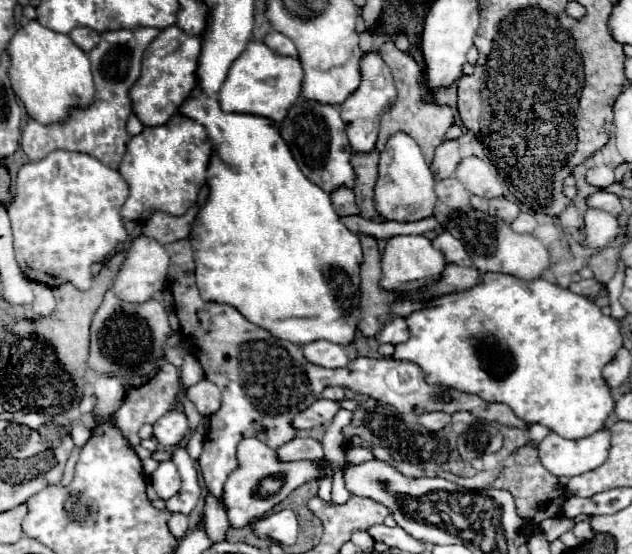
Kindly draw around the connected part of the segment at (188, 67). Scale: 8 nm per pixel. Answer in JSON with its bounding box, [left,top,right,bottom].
[129,26,201,126]

